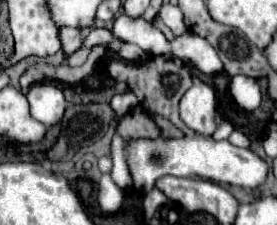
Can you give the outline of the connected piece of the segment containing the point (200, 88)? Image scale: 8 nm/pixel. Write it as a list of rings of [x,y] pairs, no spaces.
[[[194,79],[192,87],[184,93],[180,101],[180,119],[196,135],[210,137],[216,131],[216,93],[210,85]]]

